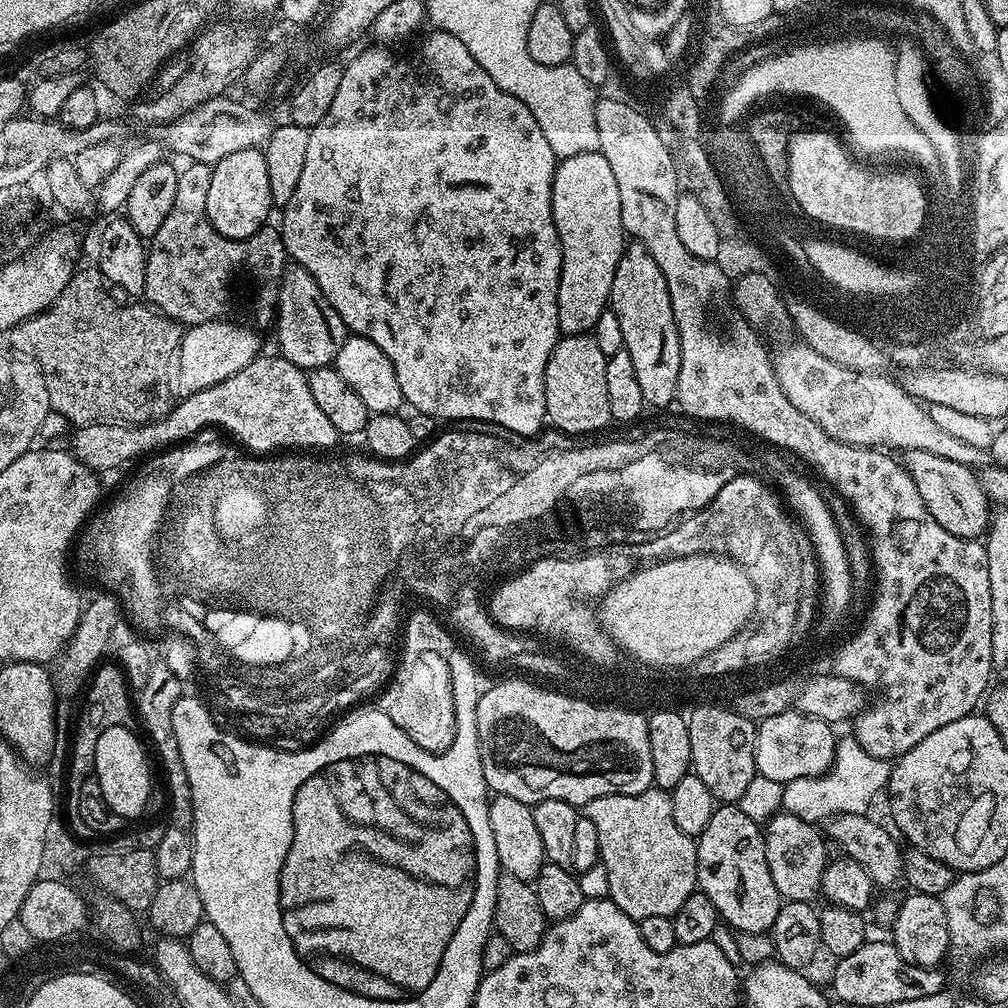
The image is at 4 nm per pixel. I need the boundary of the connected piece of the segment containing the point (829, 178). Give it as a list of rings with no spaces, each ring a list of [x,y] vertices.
[[[797,131],[788,141],[789,186],[805,214],[813,217],[816,224],[825,229],[841,228],[844,232],[873,236],[876,242],[884,242],[884,234],[890,234],[890,242],[915,241],[918,233],[925,227],[926,204],[919,197],[920,188],[916,188],[912,180],[907,180],[906,171],[867,172],[862,165],[852,161],[851,154],[844,152],[843,146],[830,133],[808,131]]]

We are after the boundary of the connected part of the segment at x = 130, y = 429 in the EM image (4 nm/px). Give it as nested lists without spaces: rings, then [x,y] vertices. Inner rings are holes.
[[[273,354],[273,356],[257,355],[250,362],[250,366],[242,366],[238,374],[218,382],[214,386],[206,386],[206,390],[187,393],[184,400],[177,399],[172,405],[171,412],[160,420],[151,420],[149,424],[86,424],[75,429],[76,448],[74,454],[90,469],[91,472],[103,474],[128,464],[131,460],[147,458],[166,448],[183,445],[183,440],[199,434],[203,428],[221,428],[229,432],[241,449],[252,454],[280,454],[285,450],[332,450],[336,443],[342,440],[340,432],[322,414],[318,402],[314,402],[314,394],[310,394],[310,386],[305,369],[294,366],[286,357]]]

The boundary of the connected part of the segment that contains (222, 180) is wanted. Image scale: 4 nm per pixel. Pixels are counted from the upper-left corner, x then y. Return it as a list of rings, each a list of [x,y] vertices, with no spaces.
[[[261,149],[237,150],[235,154],[222,158],[222,162],[212,165],[210,191],[206,193],[206,214],[218,234],[235,240],[250,238],[269,223],[268,215],[272,211],[270,177],[266,175],[266,158]]]

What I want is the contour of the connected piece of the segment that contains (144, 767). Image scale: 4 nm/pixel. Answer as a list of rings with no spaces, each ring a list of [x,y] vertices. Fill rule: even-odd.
[[[110,726],[110,730],[102,730],[102,734],[98,734],[96,747],[96,777],[102,798],[109,810],[125,822],[132,822],[135,816],[142,815],[152,796],[152,768],[148,765],[143,742],[132,730],[128,726]]]

